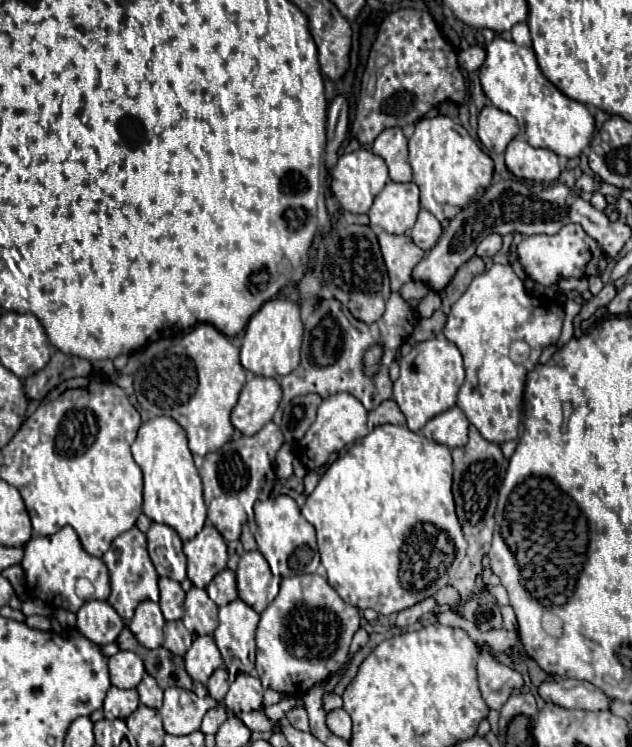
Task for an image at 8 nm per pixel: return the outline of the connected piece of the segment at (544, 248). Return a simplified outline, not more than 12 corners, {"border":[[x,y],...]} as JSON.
{"border":[[581,225],[525,237],[525,273],[553,285],[597,273],[601,247]]}

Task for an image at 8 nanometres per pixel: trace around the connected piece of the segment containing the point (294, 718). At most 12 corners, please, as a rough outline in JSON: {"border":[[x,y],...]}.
{"border":[[293,707],[295,715],[289,713],[293,727],[309,731],[307,711]]}

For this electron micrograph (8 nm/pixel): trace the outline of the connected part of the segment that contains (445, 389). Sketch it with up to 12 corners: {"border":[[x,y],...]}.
{"border":[[437,335],[401,359],[393,399],[411,431],[457,403],[455,343]]}

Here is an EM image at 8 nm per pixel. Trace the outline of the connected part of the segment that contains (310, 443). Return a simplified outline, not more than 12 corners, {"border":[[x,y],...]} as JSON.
{"border":[[351,393],[317,409],[299,459],[315,469],[367,435],[367,409]]}

